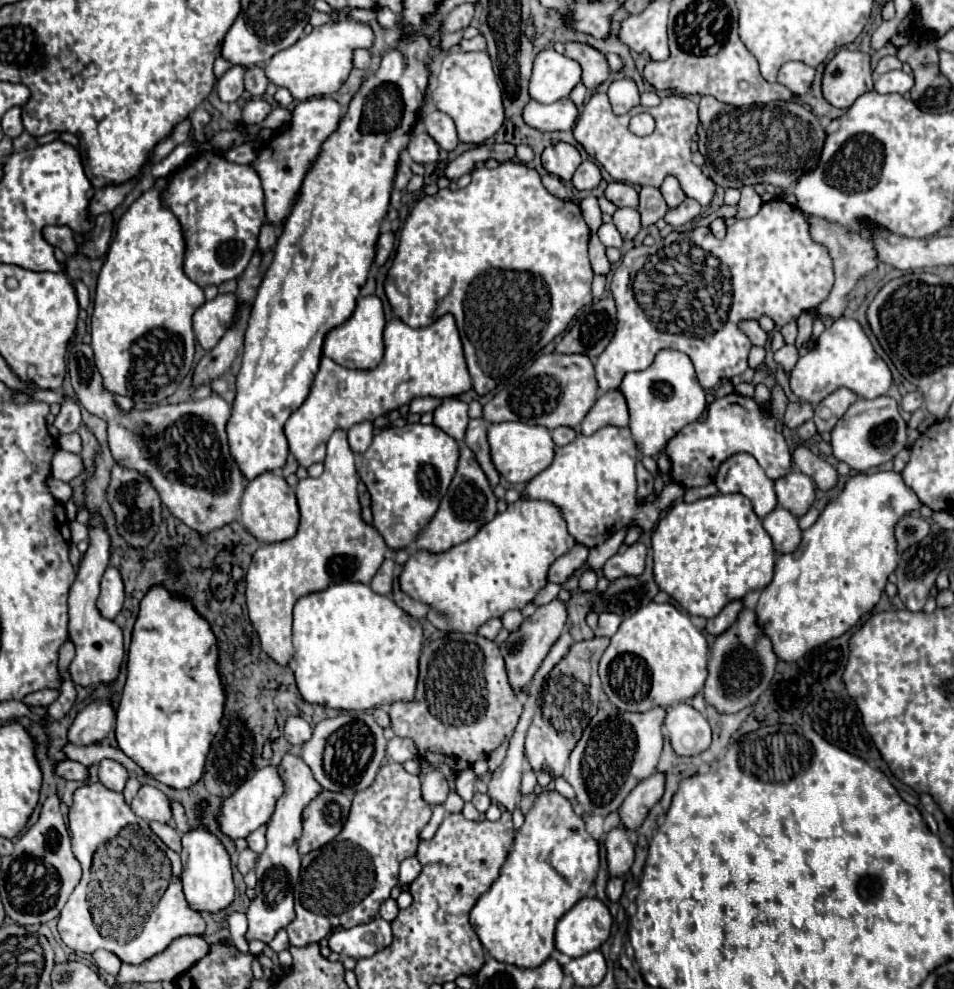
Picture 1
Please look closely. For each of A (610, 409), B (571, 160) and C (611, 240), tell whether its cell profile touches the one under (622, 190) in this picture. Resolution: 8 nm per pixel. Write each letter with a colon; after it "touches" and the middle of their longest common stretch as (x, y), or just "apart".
A: apart
B: apart
C: apart

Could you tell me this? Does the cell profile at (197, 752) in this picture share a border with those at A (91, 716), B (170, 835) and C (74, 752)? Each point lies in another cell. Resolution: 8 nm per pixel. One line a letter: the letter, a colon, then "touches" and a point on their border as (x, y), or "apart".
A: touches (114, 719)
B: apart
C: touches (134, 762)

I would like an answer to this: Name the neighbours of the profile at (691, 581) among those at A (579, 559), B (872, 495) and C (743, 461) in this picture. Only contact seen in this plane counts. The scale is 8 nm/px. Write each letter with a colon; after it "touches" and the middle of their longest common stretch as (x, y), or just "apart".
A: apart
B: touches (773, 574)
C: touches (746, 497)

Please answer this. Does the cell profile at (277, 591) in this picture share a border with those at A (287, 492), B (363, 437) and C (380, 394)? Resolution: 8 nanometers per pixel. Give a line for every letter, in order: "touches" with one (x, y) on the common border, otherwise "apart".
A: touches (298, 523)
B: touches (349, 445)
C: touches (329, 439)

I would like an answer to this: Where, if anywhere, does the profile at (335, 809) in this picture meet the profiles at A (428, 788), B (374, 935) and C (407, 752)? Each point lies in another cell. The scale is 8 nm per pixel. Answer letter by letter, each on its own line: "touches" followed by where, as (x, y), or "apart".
A: apart
B: apart
C: apart

